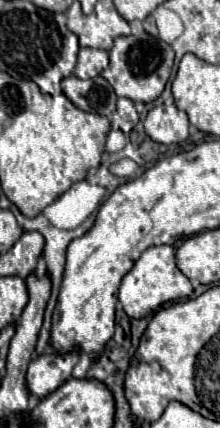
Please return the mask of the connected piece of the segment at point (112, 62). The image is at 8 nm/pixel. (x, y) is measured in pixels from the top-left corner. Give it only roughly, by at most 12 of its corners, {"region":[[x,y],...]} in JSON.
{"region":[[119,36],[101,76],[149,104],[171,76],[173,48]]}

